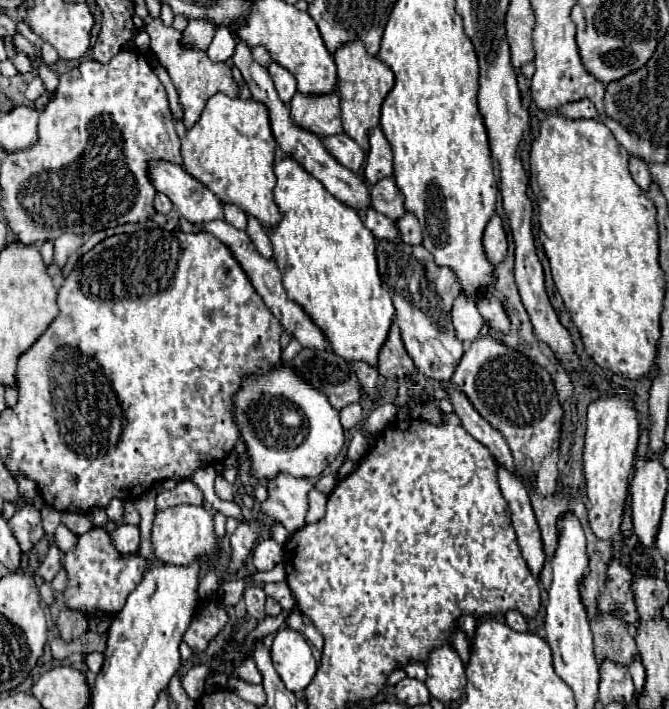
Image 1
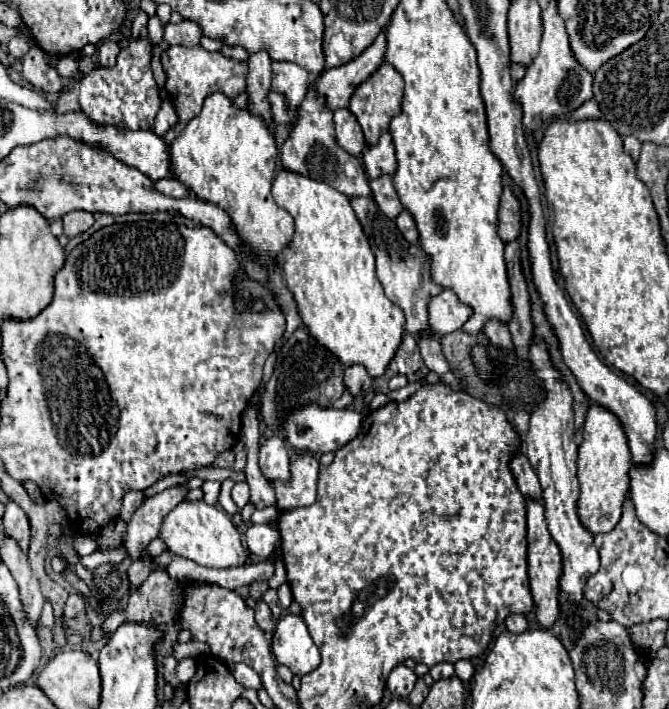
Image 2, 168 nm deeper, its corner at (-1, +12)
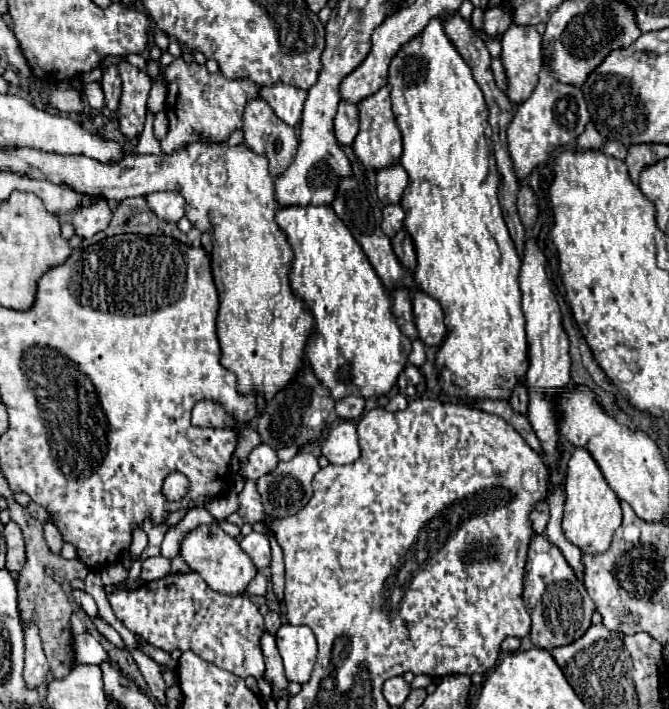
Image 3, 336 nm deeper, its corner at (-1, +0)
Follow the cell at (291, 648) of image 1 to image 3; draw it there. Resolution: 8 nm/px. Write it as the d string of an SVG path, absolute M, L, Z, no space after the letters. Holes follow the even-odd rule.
M284 624L276 634L276 644L284 660L286 678L298 684L308 682L318 652L312 630L308 626Z

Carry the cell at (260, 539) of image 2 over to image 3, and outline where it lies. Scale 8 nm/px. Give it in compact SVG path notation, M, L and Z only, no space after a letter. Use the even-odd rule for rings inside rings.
M252 530L248 536L240 538L240 546L252 558L252 562L256 564L258 570L270 566L270 544L268 544L266 534Z

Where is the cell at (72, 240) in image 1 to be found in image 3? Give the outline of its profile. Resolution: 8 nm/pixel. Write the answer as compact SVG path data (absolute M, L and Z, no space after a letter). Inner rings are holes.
M100 196L100 198L94 198L90 204L84 204L80 210L76 210L72 224L78 236L90 238L96 232L108 228L112 214L114 214L114 206Z

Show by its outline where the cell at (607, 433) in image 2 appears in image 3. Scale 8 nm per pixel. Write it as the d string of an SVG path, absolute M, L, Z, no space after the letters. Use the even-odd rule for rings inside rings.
M576 448L568 460L566 470L566 502L562 530L566 538L582 550L582 554L602 554L610 548L614 530L622 524L622 510L618 496L606 484L596 460L588 450Z

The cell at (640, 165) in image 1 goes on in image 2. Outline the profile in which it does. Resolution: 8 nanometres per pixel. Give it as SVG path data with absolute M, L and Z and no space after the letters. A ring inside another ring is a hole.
M624 136L624 152L630 154L634 160L638 160L640 148L642 148L640 140L634 140L634 136Z

